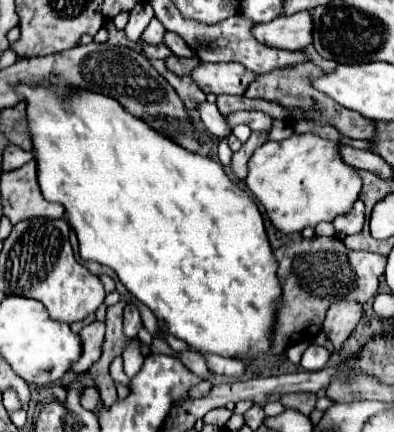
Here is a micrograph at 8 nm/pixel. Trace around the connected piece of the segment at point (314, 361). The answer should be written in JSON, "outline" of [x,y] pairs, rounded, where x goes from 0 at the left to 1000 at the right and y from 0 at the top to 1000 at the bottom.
{"outline":[[[784,799],[774,808],[774,826],[769,826],[764,850],[769,854],[820,854],[825,840],[830,840],[830,831],[835,831],[835,813],[825,803]]]}

